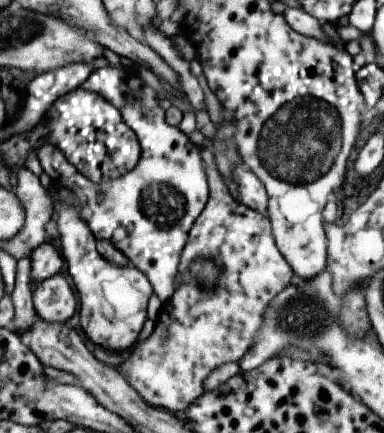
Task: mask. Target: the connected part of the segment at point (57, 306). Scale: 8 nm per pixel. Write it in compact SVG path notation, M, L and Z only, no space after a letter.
M57 272L49 279L43 279L32 285L35 314L47 323L69 324L77 307L77 299L67 279Z

